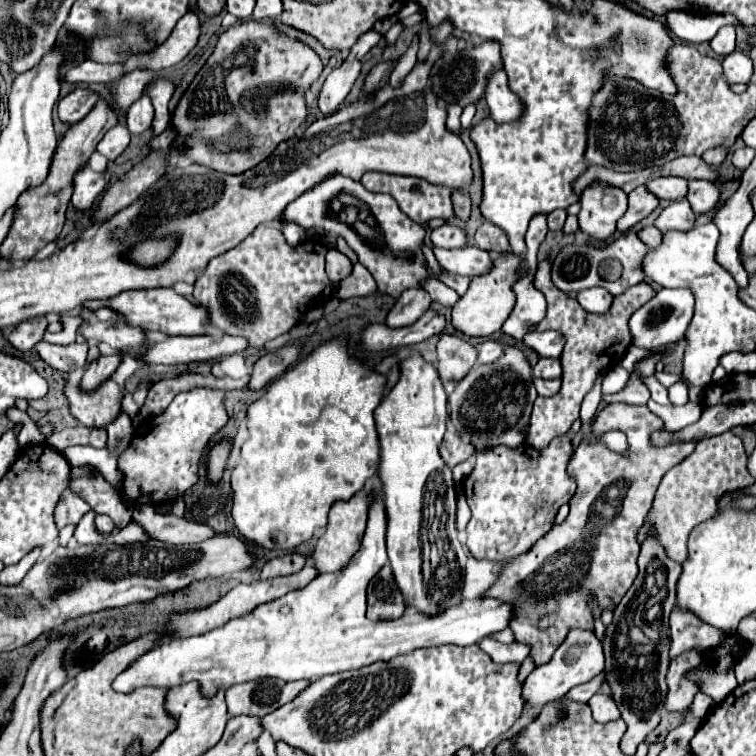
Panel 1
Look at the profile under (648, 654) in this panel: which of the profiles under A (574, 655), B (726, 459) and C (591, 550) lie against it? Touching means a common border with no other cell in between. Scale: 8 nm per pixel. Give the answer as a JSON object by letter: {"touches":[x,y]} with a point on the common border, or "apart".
{"A":{"touches":[603,655]},"B":{"touches":[664,549]},"C":{"touches":[634,579]}}

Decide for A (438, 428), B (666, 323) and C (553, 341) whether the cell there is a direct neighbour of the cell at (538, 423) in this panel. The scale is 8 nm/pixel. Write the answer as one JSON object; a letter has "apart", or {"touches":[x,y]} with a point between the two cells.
{"A":"apart","B":{"touches":[632,313]},"C":{"touches":[559,333]}}

